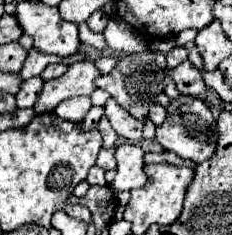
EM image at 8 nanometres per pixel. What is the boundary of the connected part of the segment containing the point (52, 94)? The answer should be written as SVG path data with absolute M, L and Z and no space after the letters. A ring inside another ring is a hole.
M89 60L71 64L63 76L43 82L43 90L41 90L33 110L35 112L53 112L55 106L67 98L89 96L95 90L97 76L99 76L99 70Z

